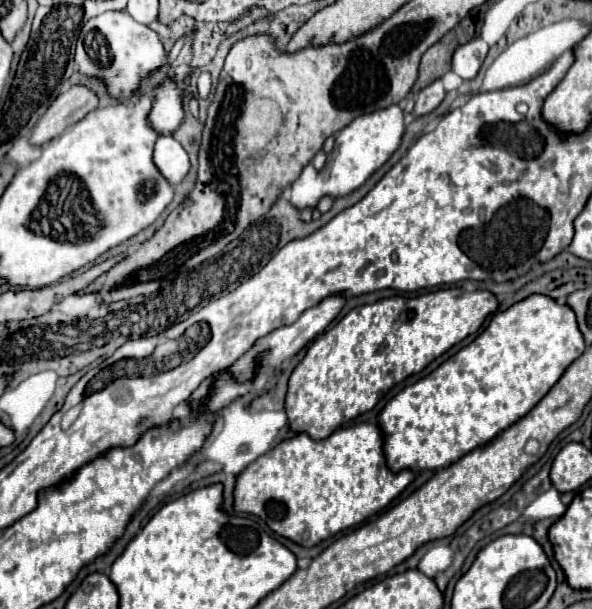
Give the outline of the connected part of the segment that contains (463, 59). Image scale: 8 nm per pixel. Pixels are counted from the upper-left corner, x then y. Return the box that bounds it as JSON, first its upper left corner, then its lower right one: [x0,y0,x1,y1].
[451,37,489,79]

